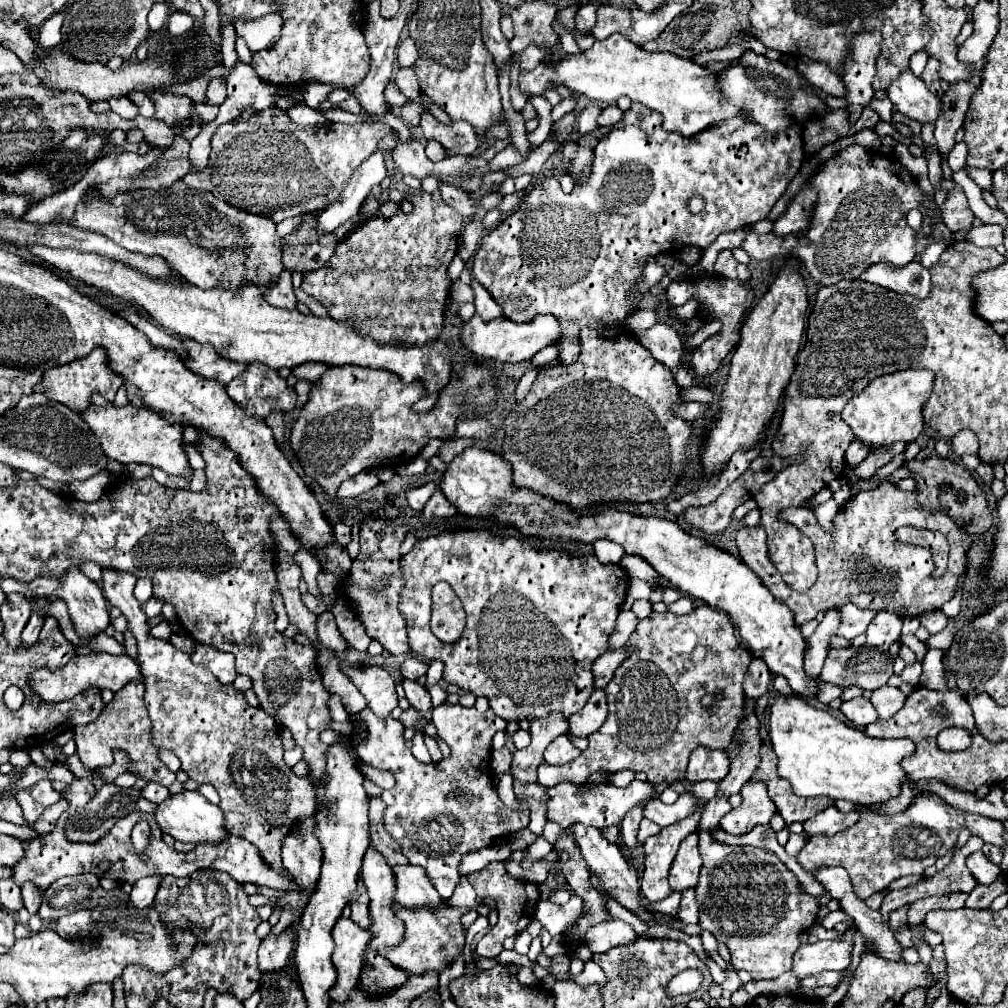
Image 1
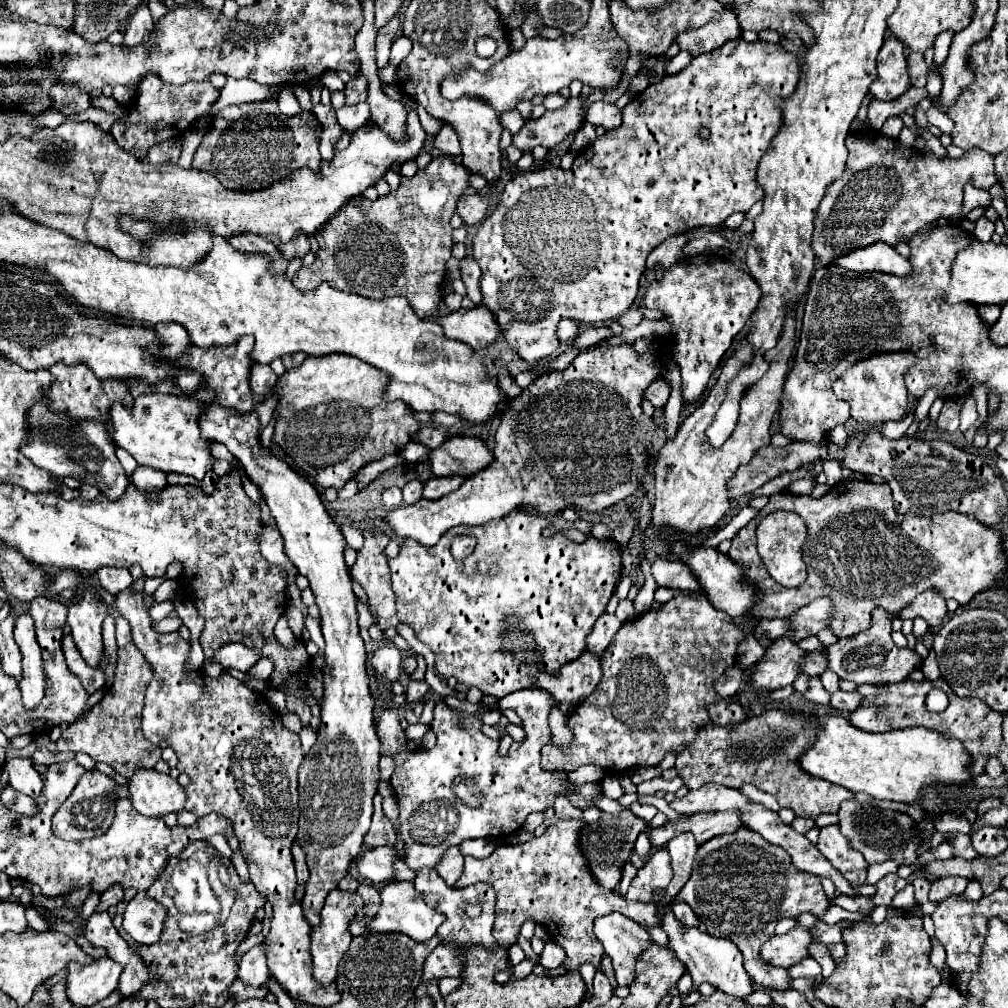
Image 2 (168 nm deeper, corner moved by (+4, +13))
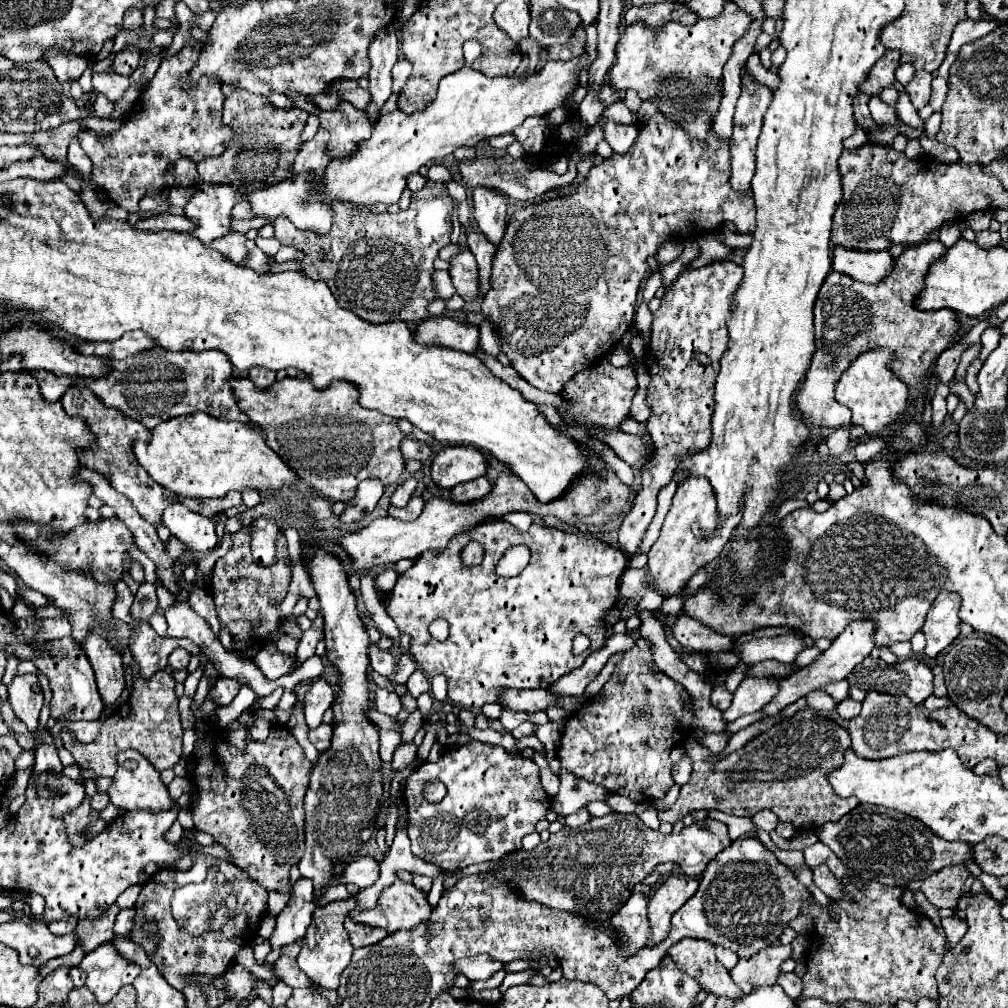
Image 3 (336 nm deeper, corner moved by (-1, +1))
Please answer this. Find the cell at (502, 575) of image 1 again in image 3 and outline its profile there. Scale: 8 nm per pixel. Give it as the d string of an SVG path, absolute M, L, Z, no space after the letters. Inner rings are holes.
M490 518L476 526L472 532L462 532L448 542L440 552L426 550L404 574L398 576L394 590L388 594L388 616L396 622L400 632L412 636L410 654L416 664L428 674L442 674L448 680L448 700L472 712L478 712L484 704L496 702L496 694L502 688L532 690L548 688L556 678L580 668L590 650L598 650L604 644L604 626L600 618L616 606L620 592L618 582L626 566L626 556L590 534L562 532L550 526L532 524L530 530L518 532L512 524L502 518ZM466 540L476 540L484 548L484 560L476 566L464 566L460 554ZM514 544L528 544L532 558L522 574L514 578L500 578L494 572L496 562L502 558L506 548ZM434 618L444 618L450 624L450 636L446 642L438 642L430 636L428 626ZM576 634L586 634L590 638L590 648L574 656L572 640Z

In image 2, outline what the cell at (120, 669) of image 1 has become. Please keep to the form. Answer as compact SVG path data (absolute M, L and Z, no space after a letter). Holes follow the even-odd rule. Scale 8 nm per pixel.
M63 636L63 652L65 652L65 658L67 658L67 666L69 670L81 680L81 684L85 686L85 690L89 694L97 692L99 688L105 686L107 682L107 674L105 674L105 668L109 664L109 656L103 652L101 656L101 662L97 668L89 666L83 656L79 654L79 650L75 650L75 642L71 636Z

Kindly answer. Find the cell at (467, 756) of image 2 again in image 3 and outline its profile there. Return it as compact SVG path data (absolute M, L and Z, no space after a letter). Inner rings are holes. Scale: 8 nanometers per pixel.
M478 740L446 750L438 762L422 762L407 779L403 797L408 806L408 838L412 840L412 852L444 870L458 870L470 864L500 860L504 854L522 850L522 838L534 832L536 822L544 820L546 810L550 808L550 798L540 784L540 772L534 760L522 758L520 754L508 754L500 746L482 744ZM433 779L446 780L448 794L440 804L430 804L422 796L426 782Z

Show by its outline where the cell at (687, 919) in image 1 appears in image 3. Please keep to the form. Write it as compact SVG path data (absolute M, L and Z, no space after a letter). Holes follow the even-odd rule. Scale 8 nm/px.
M684 938L676 946L672 946L666 952L668 958L674 960L674 964L692 976L704 990L730 998L732 1002L742 998L740 988L732 982L728 970L718 962L714 956L712 942L700 942L694 938Z

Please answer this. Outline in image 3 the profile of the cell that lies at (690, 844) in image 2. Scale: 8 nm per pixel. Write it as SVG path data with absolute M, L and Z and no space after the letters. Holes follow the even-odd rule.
M670 874L666 882L652 894L648 904L648 920L650 920L650 936L646 946L656 946L666 940L670 932L672 914L690 900L698 890L698 880L686 874Z

